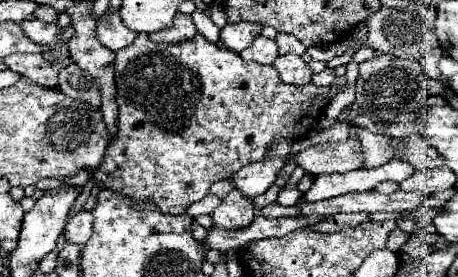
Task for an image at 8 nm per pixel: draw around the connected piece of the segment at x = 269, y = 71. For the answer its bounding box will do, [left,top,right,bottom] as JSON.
[95,33,345,215]

